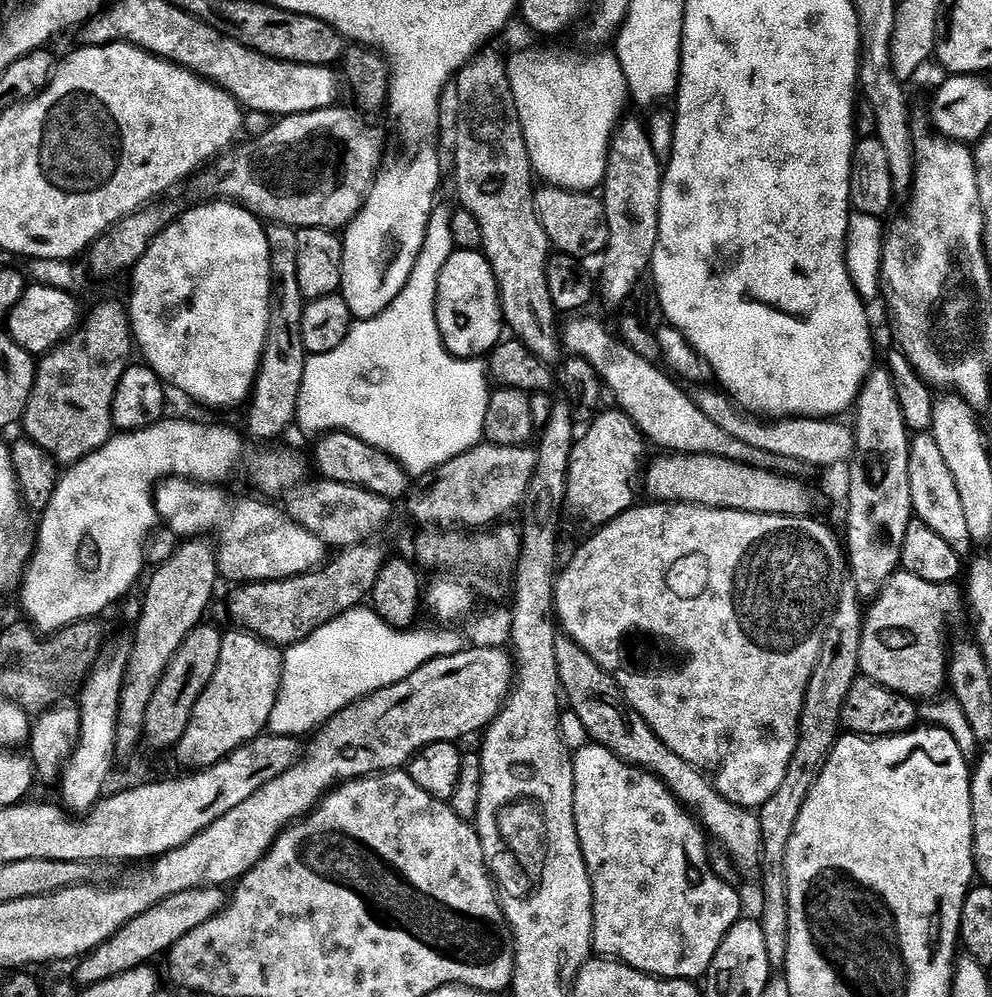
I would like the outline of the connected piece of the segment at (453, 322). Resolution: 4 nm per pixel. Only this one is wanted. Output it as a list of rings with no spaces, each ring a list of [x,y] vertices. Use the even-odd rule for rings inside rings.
[[[453,251],[446,266],[442,266],[436,295],[436,321],[444,345],[454,356],[484,358],[500,343],[506,328],[500,315],[500,291],[483,251]]]

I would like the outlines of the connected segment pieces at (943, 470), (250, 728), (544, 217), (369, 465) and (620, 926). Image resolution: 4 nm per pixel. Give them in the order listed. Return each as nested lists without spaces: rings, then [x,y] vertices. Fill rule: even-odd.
[[[913,435],[910,443],[910,498],[913,499],[915,519],[926,522],[926,526],[939,534],[961,558],[967,557],[974,545],[966,526],[962,497],[958,495],[958,486],[954,486],[954,474],[950,474],[950,466],[946,466],[942,450],[938,450],[938,442],[934,442],[932,435]]]
[[[243,630],[224,632],[222,658],[218,658],[218,670],[210,680],[210,686],[198,698],[192,711],[190,726],[182,734],[174,749],[176,760],[184,770],[209,768],[222,762],[231,752],[261,735],[274,714],[274,702],[282,682],[284,654],[277,645]]]
[[[540,186],[536,188],[534,206],[542,230],[546,230],[549,245],[556,252],[565,252],[568,256],[585,258],[599,257],[608,245],[608,227],[604,201],[592,192],[571,192],[565,188]]]
[[[329,432],[317,440],[320,441],[316,444],[316,468],[323,479],[361,488],[393,502],[403,501],[409,495],[408,471],[390,454],[362,442],[348,432]]]
[[[587,743],[575,749],[572,757],[574,770],[574,822],[580,849],[588,867],[588,877],[592,883],[592,950],[597,957],[619,960],[634,970],[645,972],[647,976],[658,976],[661,980],[699,981],[707,976],[714,962],[714,954],[718,954],[718,946],[722,946],[722,938],[736,921],[741,919],[740,896],[724,880],[719,880],[708,865],[708,848],[704,845],[706,833],[698,823],[695,815],[677,800],[676,795],[668,789],[659,776],[645,772],[643,768],[635,768],[633,764],[619,760],[610,750],[600,744]]]

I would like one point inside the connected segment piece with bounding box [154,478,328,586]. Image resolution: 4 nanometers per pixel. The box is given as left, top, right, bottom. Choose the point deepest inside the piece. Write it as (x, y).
(255, 542)

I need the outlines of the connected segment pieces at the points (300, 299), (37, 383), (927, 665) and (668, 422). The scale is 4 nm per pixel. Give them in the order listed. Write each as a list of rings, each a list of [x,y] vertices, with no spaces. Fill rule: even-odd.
[[[273,224],[267,229],[270,246],[270,270],[272,293],[270,294],[270,322],[266,334],[266,346],[260,359],[260,372],[252,389],[248,408],[248,432],[256,440],[272,440],[288,427],[293,427],[298,406],[298,394],[302,390],[302,374],[306,374],[308,352],[302,346],[302,314],[305,299],[298,286],[298,238],[297,229],[284,224]]]
[[[100,304],[88,317],[83,317],[82,323],[73,331],[72,335],[68,337],[67,341],[62,344],[57,344],[50,352],[44,353],[39,357],[36,366],[36,377],[34,378],[34,386],[32,393],[28,399],[28,405],[24,411],[24,418],[22,421],[22,429],[24,428],[23,435],[27,439],[33,440],[38,446],[42,446],[42,450],[50,453],[55,460],[61,465],[71,466],[77,464],[82,458],[89,456],[91,452],[96,452],[107,440],[112,439],[114,429],[112,426],[112,403],[114,402],[114,394],[118,390],[118,382],[122,378],[122,374],[128,368],[130,361],[134,356],[134,337],[132,335],[132,321],[130,319],[130,312],[127,307],[124,308],[120,304]]]
[[[897,570],[871,603],[864,618],[860,671],[867,679],[917,702],[928,702],[945,691],[950,676],[950,644],[944,641],[948,619],[960,612],[962,592],[955,583],[922,582]]]
[[[584,318],[573,319],[576,321],[563,329],[563,347],[571,355],[586,358],[586,362],[594,366],[610,396],[612,392],[613,398],[620,403],[617,404],[619,411],[625,412],[636,423],[636,429],[649,445],[657,444],[660,450],[668,454],[726,458],[730,462],[776,472],[780,476],[808,478],[808,475],[813,475],[814,469],[806,462],[798,462],[798,458],[782,458],[778,454],[770,454],[770,450],[758,450],[758,446],[738,442],[738,438],[726,434],[726,430],[711,420],[659,363],[649,357],[639,356],[623,339],[616,337],[615,340],[598,321],[580,319]]]

